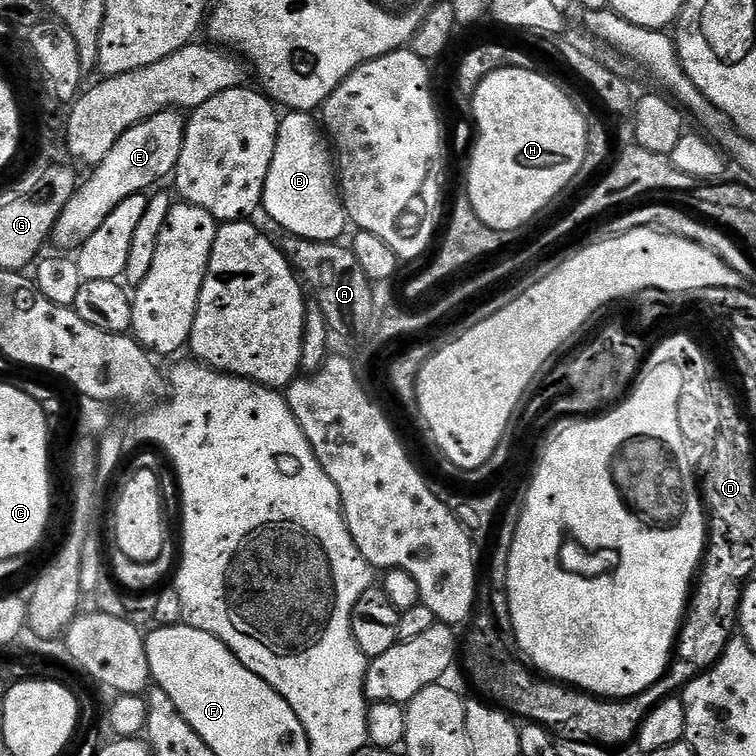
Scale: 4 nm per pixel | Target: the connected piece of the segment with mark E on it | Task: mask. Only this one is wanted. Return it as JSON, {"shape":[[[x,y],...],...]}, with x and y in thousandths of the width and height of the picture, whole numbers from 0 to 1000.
{"shape":[[[224,146],[210,148],[198,156],[193,156],[185,164],[180,164],[135,209],[132,217],[120,224],[116,239],[107,242],[101,250],[101,255],[87,267],[87,278],[74,295],[71,308],[71,323],[74,317],[75,329],[79,331],[103,331],[146,288],[146,278],[156,272],[167,262],[172,262],[184,254],[194,255],[200,243],[206,243],[210,238],[217,238],[229,231],[233,226],[233,216],[241,198],[243,187],[245,155],[237,147]]]}

